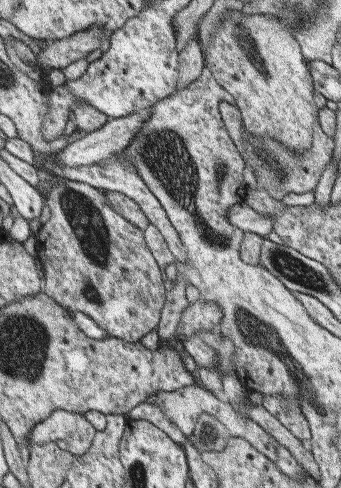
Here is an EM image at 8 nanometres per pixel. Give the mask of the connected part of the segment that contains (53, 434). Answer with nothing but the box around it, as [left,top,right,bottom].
[32,409,99,456]

